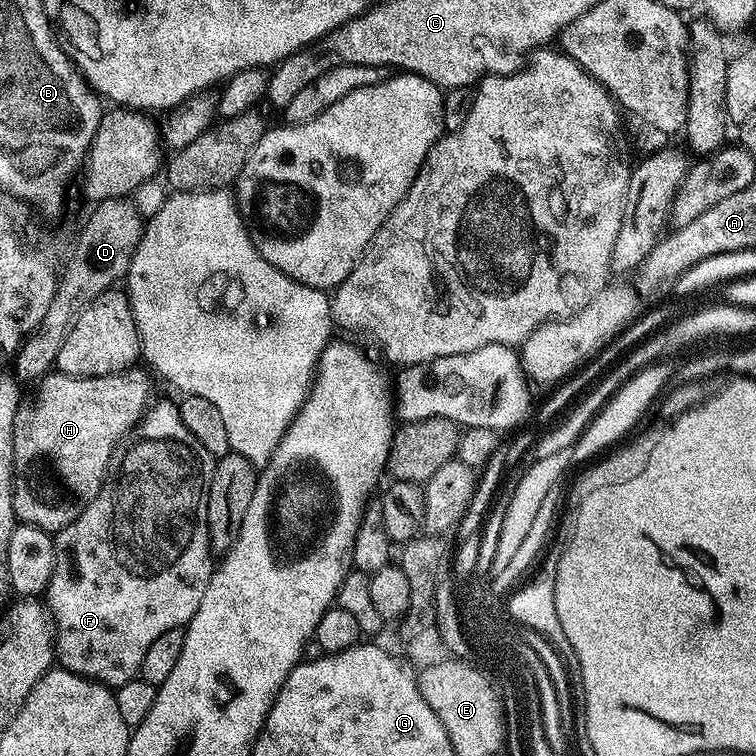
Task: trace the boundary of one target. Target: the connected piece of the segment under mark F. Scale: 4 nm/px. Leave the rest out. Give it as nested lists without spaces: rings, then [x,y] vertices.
[[[160,400],[145,411],[138,424],[138,432],[144,437],[137,444],[132,444],[124,452],[120,460],[120,473],[109,479],[100,492],[78,514],[78,518],[70,525],[63,528],[54,536],[54,574],[48,583],[46,593],[46,612],[50,617],[51,627],[54,629],[54,656],[59,667],[98,684],[106,684],[115,690],[126,682],[137,679],[142,666],[142,658],[146,658],[146,650],[150,642],[155,642],[166,630],[184,628],[194,618],[198,605],[202,603],[202,594],[206,594],[206,586],[212,577],[214,567],[214,551],[208,540],[207,530],[207,498],[210,490],[214,457],[186,430],[180,417],[179,407],[168,400]]]

